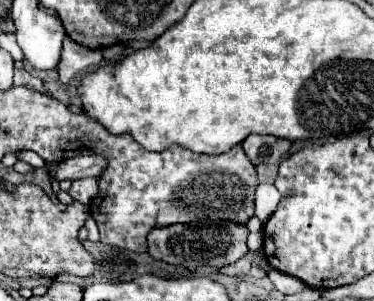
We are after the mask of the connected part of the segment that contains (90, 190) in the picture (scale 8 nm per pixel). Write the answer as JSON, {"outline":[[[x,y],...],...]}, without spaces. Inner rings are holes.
{"outline":[[[80,178],[80,180],[74,180],[72,182],[72,188],[70,188],[70,196],[82,204],[88,204],[94,194],[98,192],[98,182],[96,178]]]}

